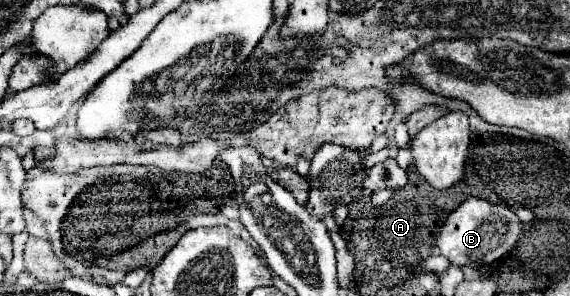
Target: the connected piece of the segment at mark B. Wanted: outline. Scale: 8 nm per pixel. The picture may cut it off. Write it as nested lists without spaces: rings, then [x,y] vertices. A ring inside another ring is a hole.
[[[467,198],[449,214],[435,244],[439,252],[445,258],[449,258],[451,264],[477,268],[507,256],[517,246],[523,232],[525,232],[525,224],[511,208],[503,204],[485,202],[483,198]]]

